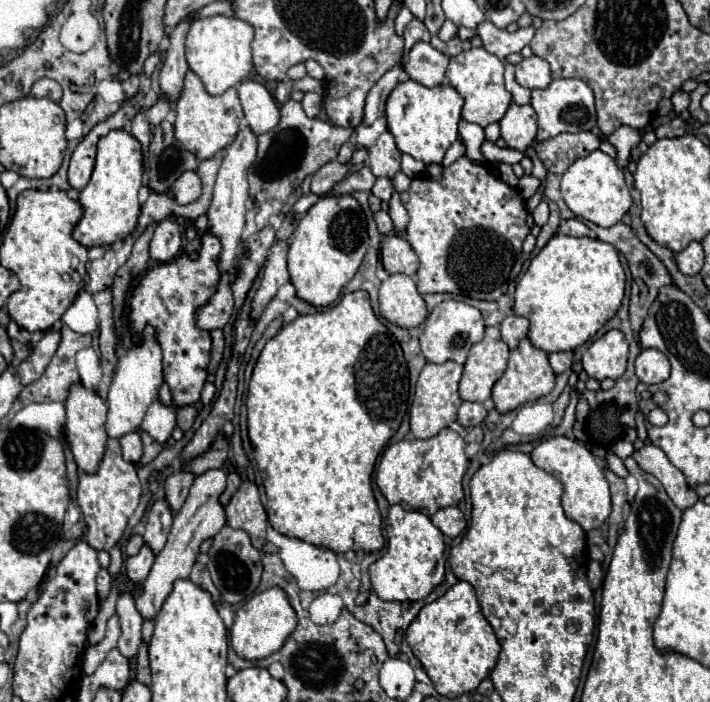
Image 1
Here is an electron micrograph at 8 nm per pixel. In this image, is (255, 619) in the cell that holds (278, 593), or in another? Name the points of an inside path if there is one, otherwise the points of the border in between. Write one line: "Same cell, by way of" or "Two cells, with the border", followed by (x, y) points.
Same cell, by way of (268, 608)

